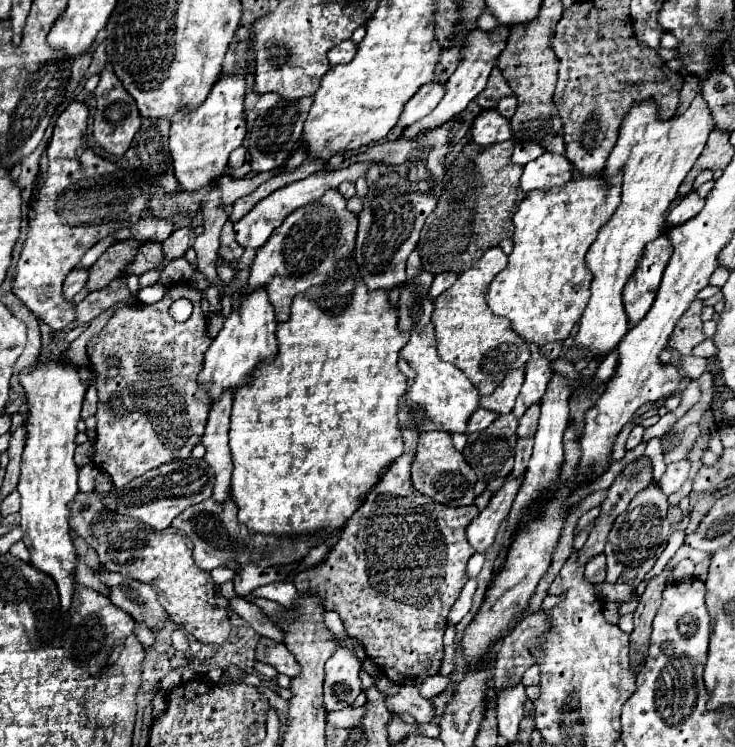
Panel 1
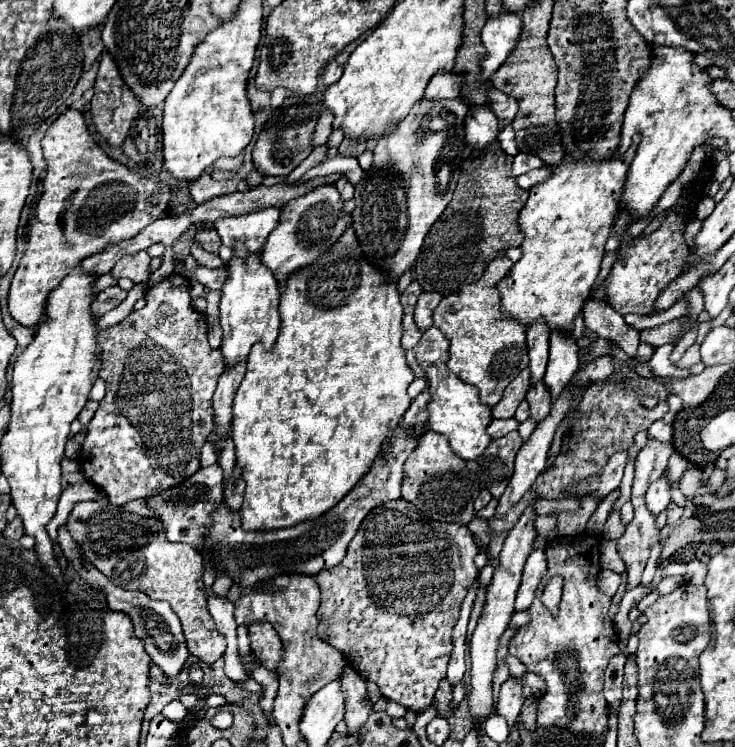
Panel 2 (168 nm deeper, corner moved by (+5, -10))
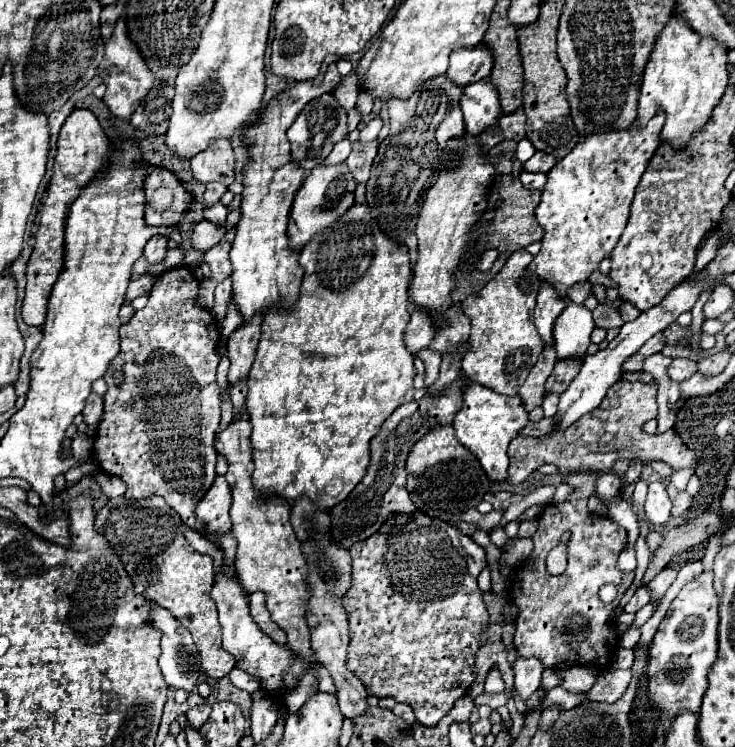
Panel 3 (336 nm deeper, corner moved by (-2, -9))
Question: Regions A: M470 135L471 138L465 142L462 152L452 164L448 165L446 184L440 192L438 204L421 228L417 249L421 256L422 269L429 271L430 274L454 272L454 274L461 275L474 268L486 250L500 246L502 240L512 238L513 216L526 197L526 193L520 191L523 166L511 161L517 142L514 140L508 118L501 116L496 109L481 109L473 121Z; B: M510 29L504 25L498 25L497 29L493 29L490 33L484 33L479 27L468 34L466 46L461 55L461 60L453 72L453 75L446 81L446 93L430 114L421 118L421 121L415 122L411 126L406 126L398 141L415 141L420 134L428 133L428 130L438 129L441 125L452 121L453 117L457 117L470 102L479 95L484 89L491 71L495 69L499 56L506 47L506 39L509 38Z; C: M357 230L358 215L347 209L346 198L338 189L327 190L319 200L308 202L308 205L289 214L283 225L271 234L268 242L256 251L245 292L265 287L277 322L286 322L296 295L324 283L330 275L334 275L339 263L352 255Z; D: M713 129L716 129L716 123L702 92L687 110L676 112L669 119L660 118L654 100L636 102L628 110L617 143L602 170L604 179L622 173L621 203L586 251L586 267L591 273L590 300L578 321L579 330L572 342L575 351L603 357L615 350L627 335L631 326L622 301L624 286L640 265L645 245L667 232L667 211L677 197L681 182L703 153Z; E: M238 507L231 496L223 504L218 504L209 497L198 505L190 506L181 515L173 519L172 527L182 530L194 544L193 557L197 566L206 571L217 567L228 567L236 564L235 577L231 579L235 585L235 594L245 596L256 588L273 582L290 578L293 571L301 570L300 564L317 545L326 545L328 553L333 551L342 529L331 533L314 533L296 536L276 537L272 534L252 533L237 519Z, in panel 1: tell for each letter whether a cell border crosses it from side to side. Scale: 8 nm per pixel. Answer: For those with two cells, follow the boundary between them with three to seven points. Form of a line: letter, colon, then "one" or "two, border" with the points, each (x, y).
A: two, border (469, 139), (482, 145), (513, 139)
B: one
C: one
D: one
E: one

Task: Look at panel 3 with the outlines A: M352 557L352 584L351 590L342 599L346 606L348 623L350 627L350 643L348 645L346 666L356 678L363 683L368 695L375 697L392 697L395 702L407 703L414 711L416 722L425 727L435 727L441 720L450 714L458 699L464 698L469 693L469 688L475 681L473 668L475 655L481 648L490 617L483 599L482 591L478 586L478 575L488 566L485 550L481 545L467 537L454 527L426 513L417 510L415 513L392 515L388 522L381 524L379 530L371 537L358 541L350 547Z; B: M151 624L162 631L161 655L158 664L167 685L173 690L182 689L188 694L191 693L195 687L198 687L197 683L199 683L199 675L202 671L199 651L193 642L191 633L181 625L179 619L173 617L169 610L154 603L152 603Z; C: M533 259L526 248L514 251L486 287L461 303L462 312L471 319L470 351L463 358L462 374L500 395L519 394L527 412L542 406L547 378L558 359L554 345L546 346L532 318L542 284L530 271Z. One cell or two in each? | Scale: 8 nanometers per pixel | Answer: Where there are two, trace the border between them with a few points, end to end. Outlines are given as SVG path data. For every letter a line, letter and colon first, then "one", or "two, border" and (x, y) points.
A: one
B: one
C: two, border (546, 346), (539, 353), (528, 375), (519, 387), (518, 393)

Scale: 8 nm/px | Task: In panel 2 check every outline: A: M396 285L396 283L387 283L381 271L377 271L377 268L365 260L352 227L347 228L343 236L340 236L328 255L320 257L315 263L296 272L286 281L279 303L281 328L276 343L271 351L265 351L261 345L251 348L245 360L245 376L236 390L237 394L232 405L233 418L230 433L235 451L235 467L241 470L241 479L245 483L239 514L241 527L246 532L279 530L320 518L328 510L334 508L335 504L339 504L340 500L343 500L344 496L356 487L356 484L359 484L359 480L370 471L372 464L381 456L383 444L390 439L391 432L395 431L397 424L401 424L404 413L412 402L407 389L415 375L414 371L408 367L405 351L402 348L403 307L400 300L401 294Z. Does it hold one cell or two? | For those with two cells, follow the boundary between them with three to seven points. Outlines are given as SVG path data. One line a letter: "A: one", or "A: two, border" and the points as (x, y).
A: one

